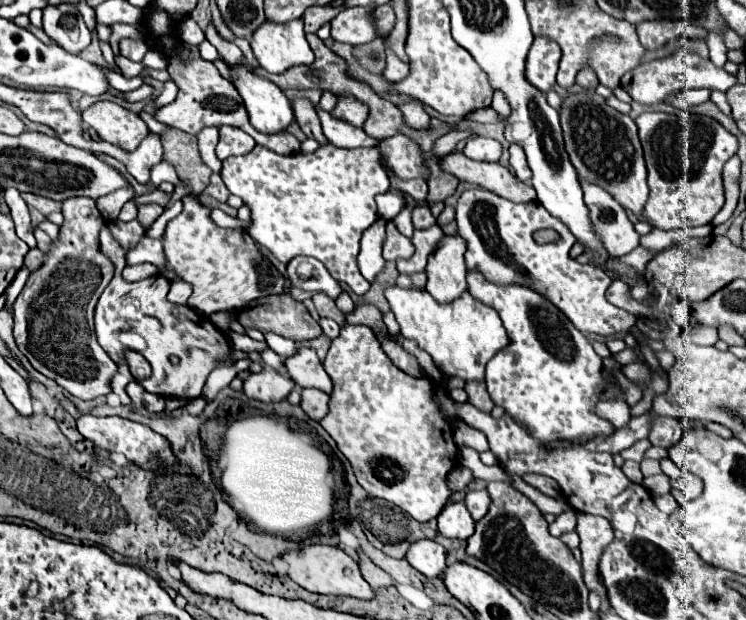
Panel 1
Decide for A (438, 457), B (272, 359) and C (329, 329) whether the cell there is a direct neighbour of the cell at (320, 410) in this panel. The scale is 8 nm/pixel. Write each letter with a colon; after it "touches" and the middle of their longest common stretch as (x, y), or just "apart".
A: touches (328, 409)
B: apart
C: apart

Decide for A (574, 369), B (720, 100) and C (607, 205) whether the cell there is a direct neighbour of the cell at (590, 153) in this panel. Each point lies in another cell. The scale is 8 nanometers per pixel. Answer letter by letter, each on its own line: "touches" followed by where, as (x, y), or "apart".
A: apart
B: apart
C: touches (605, 191)

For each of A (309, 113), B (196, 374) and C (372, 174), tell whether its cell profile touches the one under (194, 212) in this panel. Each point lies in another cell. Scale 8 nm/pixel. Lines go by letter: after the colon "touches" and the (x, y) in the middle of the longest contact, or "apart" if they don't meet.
A: apart
B: touches (197, 311)
C: touches (253, 239)

